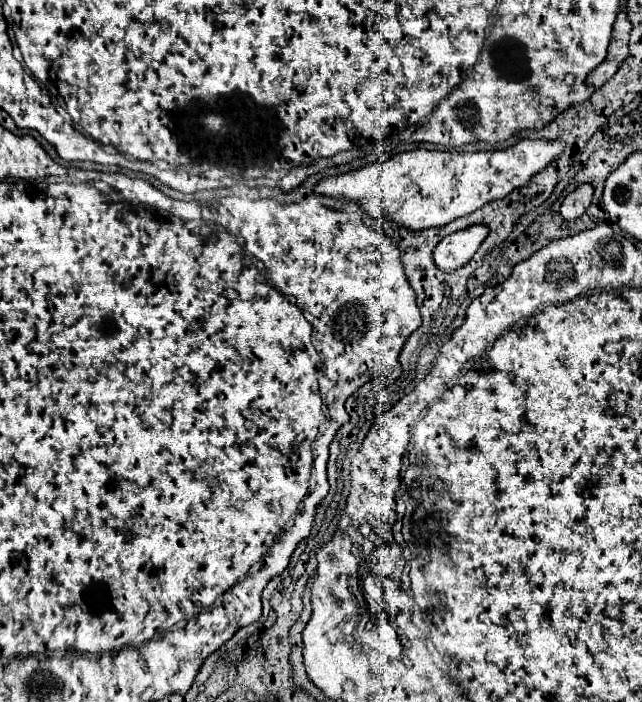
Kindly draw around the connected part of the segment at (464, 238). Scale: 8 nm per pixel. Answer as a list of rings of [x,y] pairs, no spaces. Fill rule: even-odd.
[[[474,224],[446,236],[434,248],[434,264],[438,266],[438,270],[444,270],[444,272],[454,272],[466,266],[476,254],[476,250],[480,248],[486,234],[488,234],[488,228],[484,224]]]

